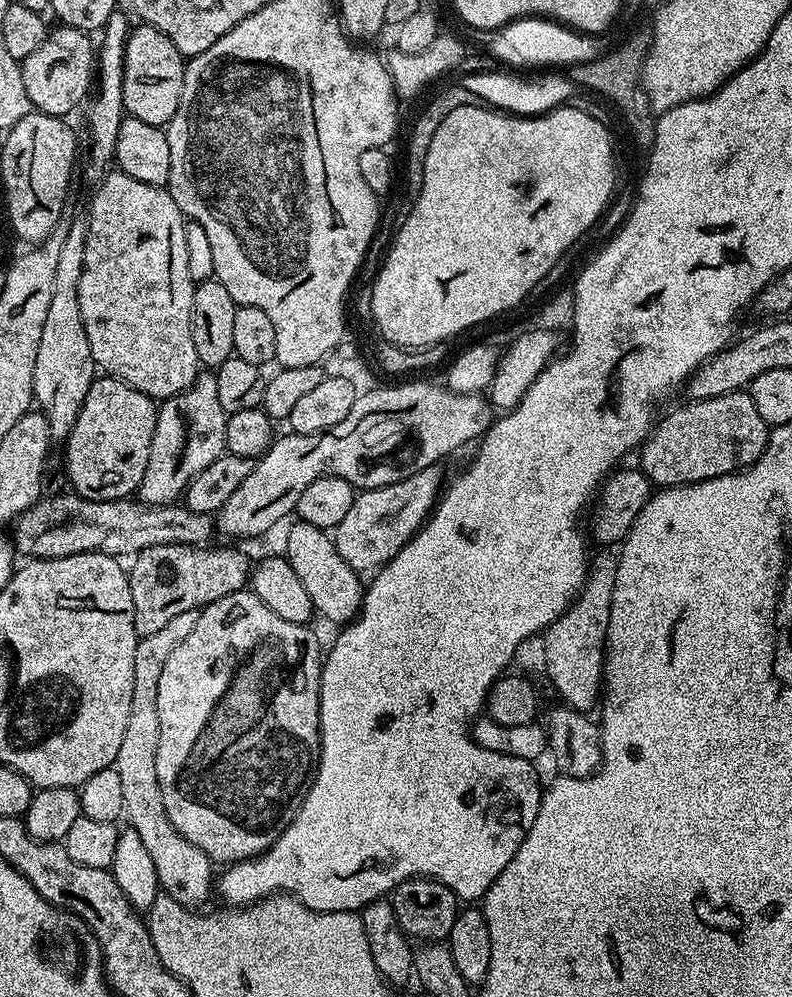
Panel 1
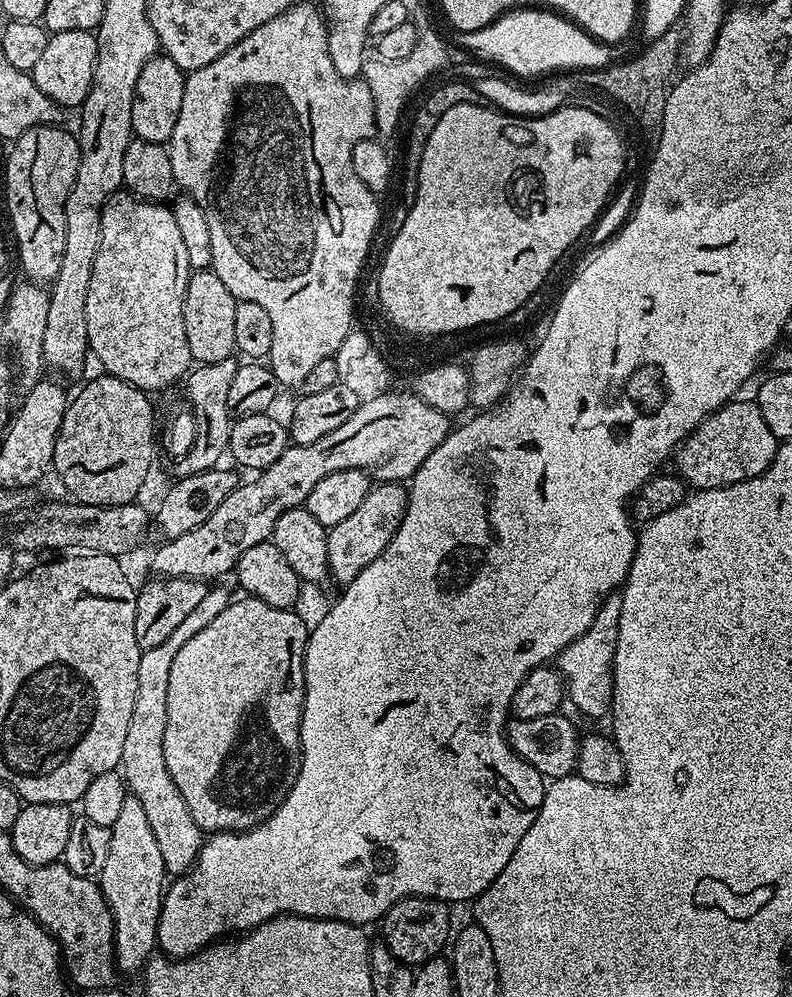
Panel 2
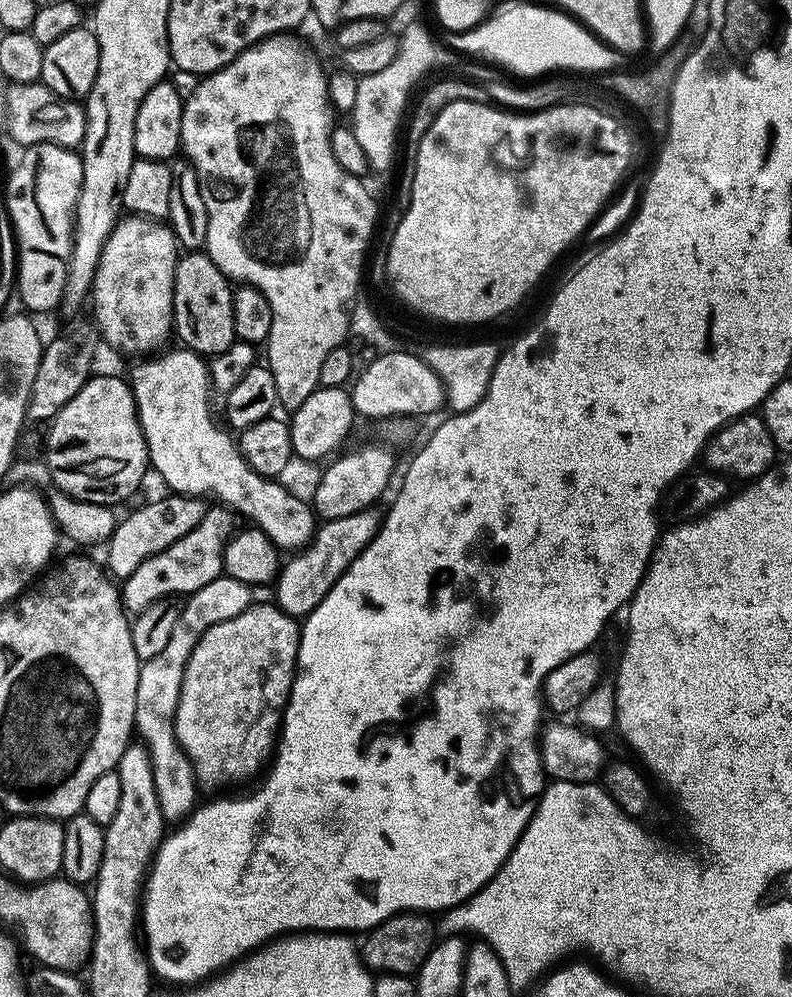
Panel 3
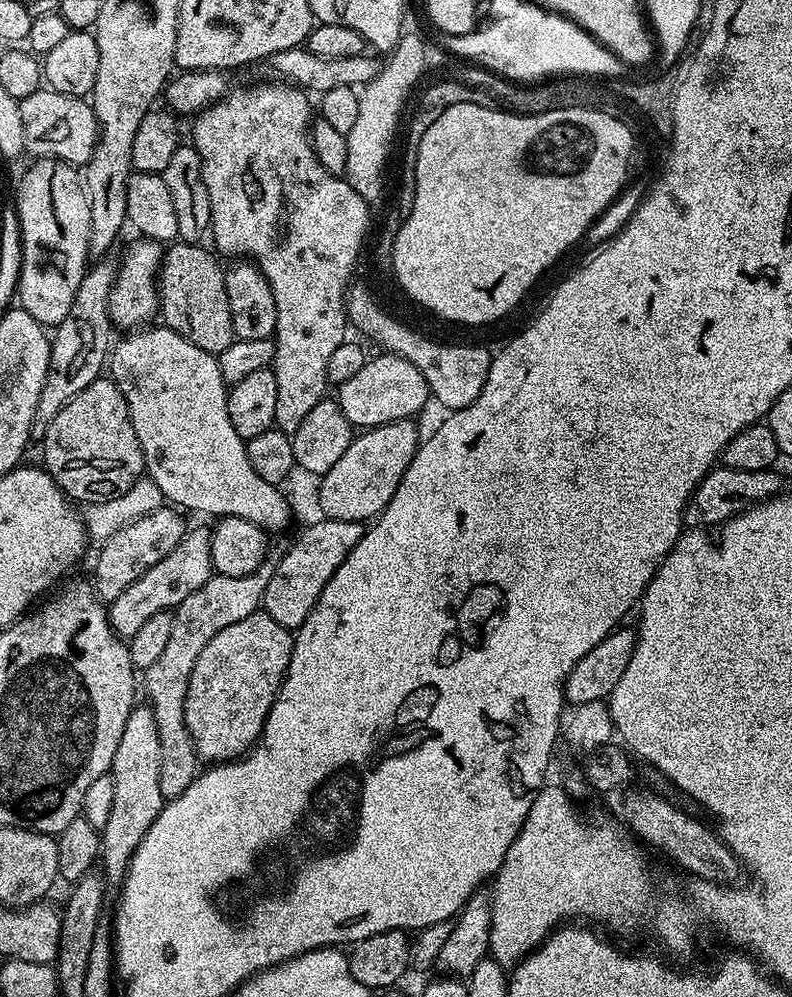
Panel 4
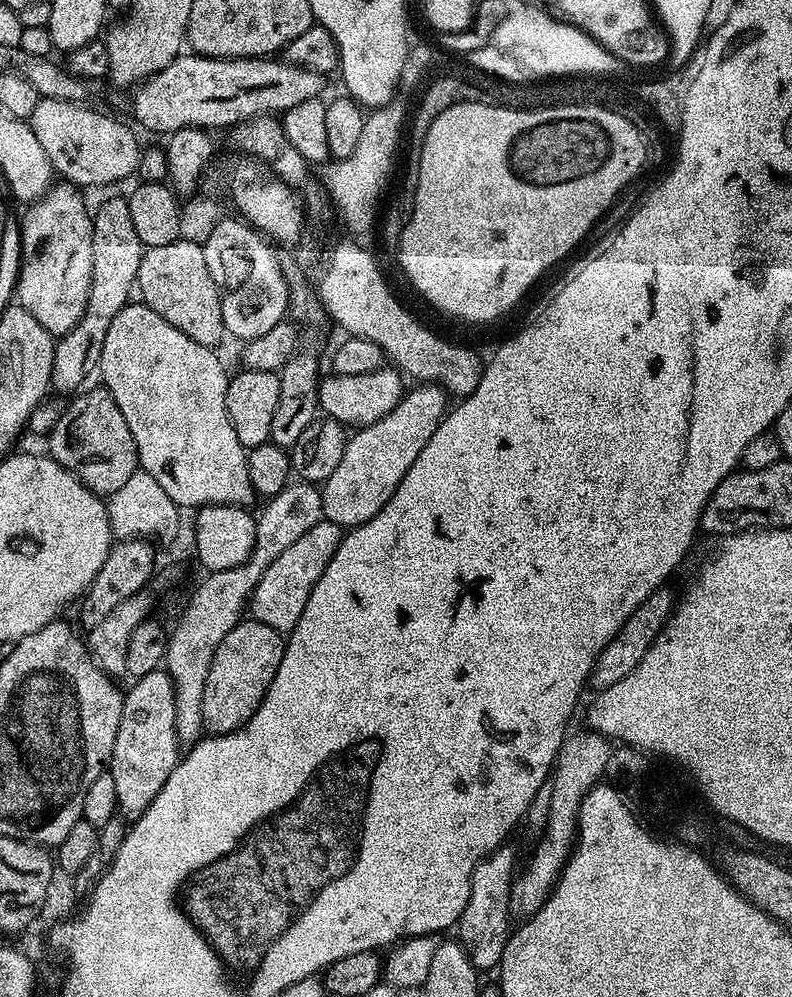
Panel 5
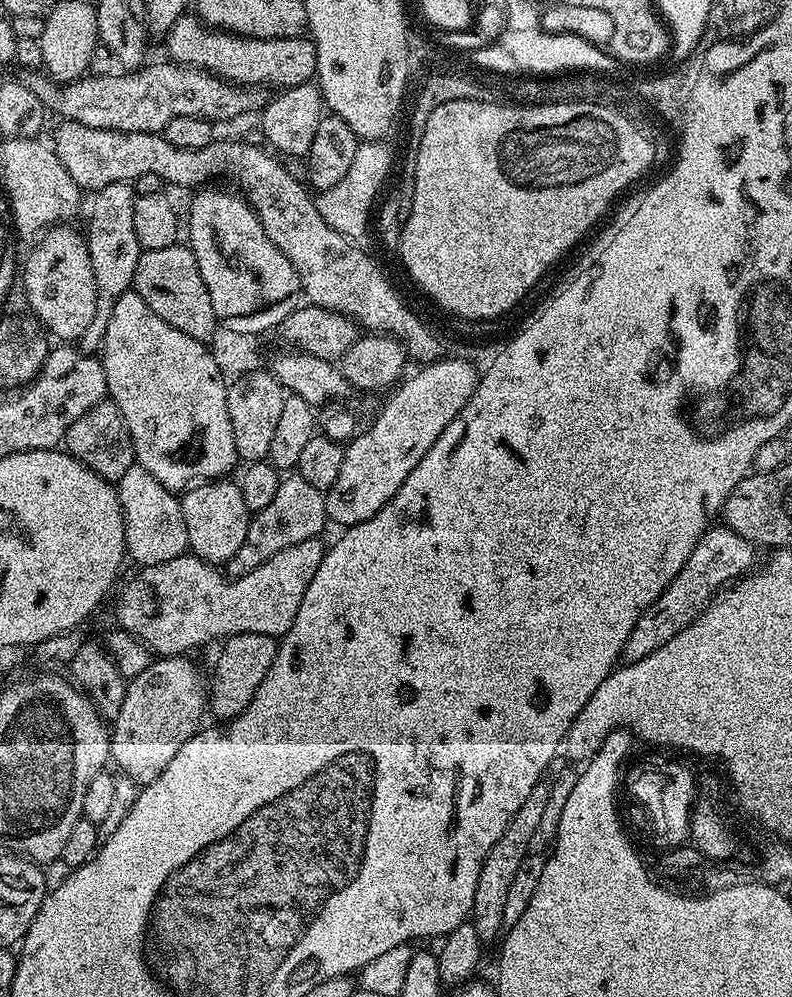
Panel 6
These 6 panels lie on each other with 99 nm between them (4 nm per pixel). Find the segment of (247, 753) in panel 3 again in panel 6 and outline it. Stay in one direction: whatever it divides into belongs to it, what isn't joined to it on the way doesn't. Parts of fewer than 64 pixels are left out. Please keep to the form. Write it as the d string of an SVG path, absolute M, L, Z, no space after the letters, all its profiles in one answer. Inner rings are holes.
M238 634L229 636L223 641L224 649L216 660L216 669L210 672L210 712L217 716L217 721L227 722L233 720L254 698L258 686L266 678L266 670L276 657L278 640L275 636L266 634Z

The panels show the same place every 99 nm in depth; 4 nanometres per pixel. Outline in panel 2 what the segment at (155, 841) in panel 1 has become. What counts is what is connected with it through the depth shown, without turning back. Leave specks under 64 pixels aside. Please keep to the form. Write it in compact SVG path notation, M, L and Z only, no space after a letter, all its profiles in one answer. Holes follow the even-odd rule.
M220 586L209 587L206 598L198 602L197 608L182 618L182 623L161 642L159 646L143 649L138 662L138 694L134 694L134 714L130 714L130 726L126 726L126 743L122 745L120 768L131 795L142 802L142 810L146 810L146 819L150 822L150 830L154 830L154 839L162 853L164 871L168 874L184 874L195 865L200 858L200 849L204 846L205 833L190 818L190 810L186 810L186 802L182 802L182 794L178 786L174 786L174 778L170 778L170 770L166 770L166 754L162 750L162 742L166 734L166 689L170 687L170 666L178 650L202 626L210 626L222 610L230 602L230 595Z

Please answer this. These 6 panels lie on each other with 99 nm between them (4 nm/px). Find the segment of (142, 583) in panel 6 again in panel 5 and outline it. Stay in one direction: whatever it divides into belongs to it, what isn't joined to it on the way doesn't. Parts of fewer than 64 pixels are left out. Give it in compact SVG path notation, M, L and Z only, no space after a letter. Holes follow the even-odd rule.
M322 518L314 526L310 526L310 530L306 530L306 534L298 538L298 542L293 542L280 557L270 562L258 586L252 588L251 619L262 622L282 634L291 632L298 618L302 618L302 610L306 610L306 598L310 598L318 578L322 578L322 570L330 566L341 539L342 529L334 522Z

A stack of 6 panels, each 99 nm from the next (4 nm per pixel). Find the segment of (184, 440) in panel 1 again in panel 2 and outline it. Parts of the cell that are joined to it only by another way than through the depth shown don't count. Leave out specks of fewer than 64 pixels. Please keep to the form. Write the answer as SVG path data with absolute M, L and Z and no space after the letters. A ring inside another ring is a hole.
M222 358L222 362L196 364L183 381L182 389L188 395L187 407L196 423L196 437L192 448L178 460L181 468L179 471L185 476L217 467L221 463L220 455L228 452L228 435L232 429L233 417L226 406L226 397L231 383L234 382L237 367L237 361L233 358Z

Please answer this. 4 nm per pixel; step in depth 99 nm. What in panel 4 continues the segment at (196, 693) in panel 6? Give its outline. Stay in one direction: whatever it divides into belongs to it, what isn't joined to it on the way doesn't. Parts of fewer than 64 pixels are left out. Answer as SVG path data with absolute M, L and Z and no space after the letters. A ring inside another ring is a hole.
M133 707L130 718L126 718L126 730L122 730L118 750L114 750L114 762L110 769L110 775L114 778L114 806L106 826L100 832L102 871L112 886L123 881L142 838L146 838L150 826L154 826L166 803L160 785L162 746L158 746L158 726L151 707L140 707Z

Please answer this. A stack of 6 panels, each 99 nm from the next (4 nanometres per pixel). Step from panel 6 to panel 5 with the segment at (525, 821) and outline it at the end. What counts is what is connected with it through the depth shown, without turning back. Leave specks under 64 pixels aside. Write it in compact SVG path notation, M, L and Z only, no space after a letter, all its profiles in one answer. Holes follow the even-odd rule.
M505 842L496 848L474 870L470 878L470 898L466 902L466 910L462 910L458 925L458 942L466 950L472 965L481 973L499 969L502 950L506 950L506 942L510 935L510 890L512 881L518 871L516 852L511 843Z

